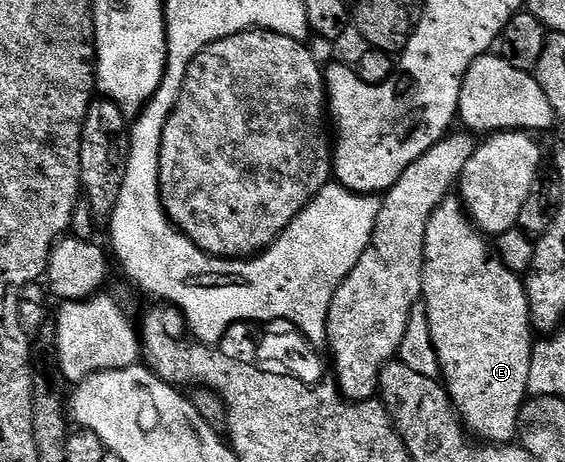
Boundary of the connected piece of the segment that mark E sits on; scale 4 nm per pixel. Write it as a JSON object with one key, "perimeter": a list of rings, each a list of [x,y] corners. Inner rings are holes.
{"perimeter":[[[461,199],[443,200],[426,227],[421,303],[426,305],[428,330],[438,355],[446,395],[450,397],[465,431],[490,446],[511,443],[518,436],[520,410],[528,399],[526,391],[532,388],[530,367],[534,361],[536,333],[530,323],[530,303],[523,277],[508,270],[502,259],[495,255],[491,241],[466,215]]]}

